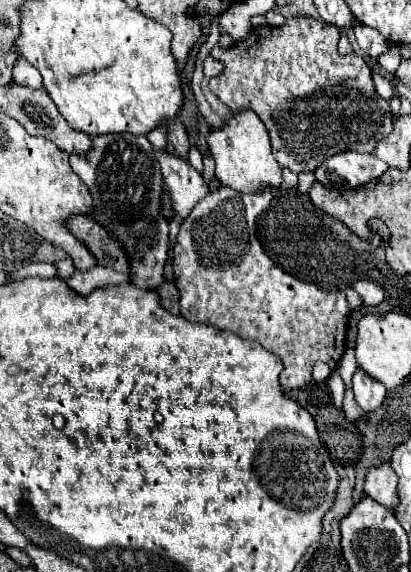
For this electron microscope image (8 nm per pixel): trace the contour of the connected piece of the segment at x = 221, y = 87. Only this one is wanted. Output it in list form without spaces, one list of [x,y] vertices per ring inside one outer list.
[[[289,17],[281,27],[265,25],[253,29],[251,37],[239,45],[233,45],[225,51],[215,47],[211,51],[213,57],[225,63],[225,71],[209,81],[209,89],[217,93],[217,97],[231,111],[239,111],[241,105],[255,111],[269,131],[275,159],[281,163],[281,167],[287,167],[295,173],[315,171],[325,159],[343,151],[373,153],[377,143],[383,141],[393,129],[389,101],[383,101],[381,105],[381,97],[371,81],[371,69],[363,57],[355,53],[341,57],[337,53],[337,43],[339,29],[335,25],[327,25],[311,17]]]

